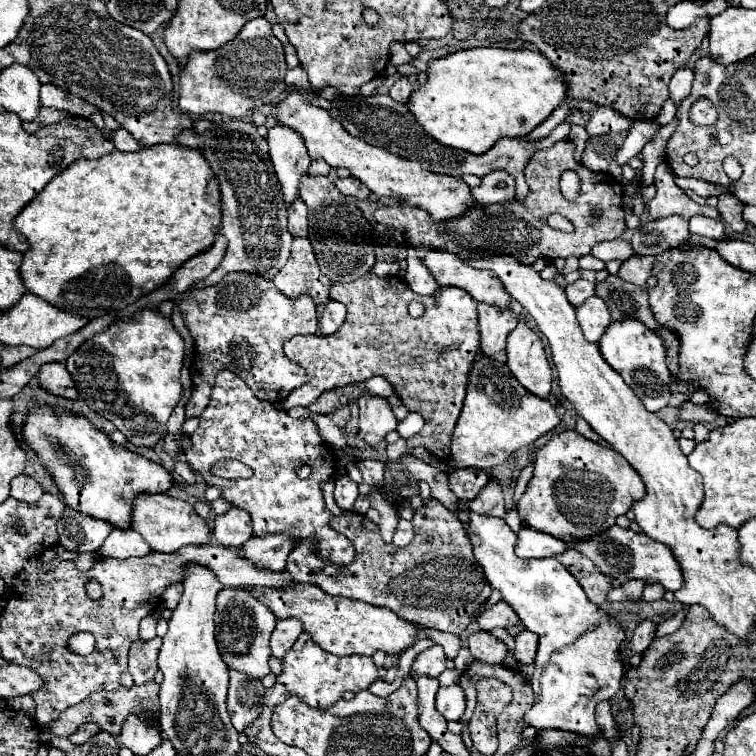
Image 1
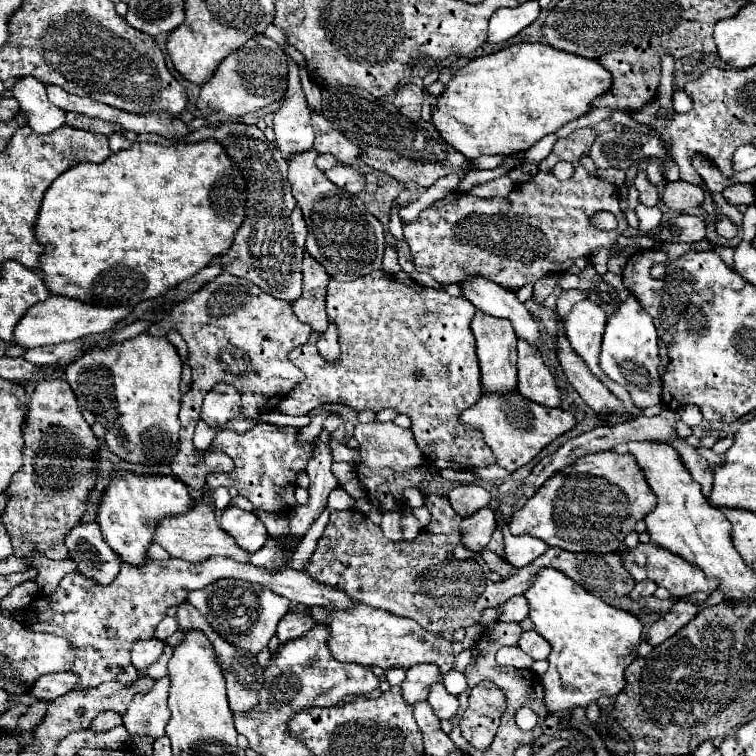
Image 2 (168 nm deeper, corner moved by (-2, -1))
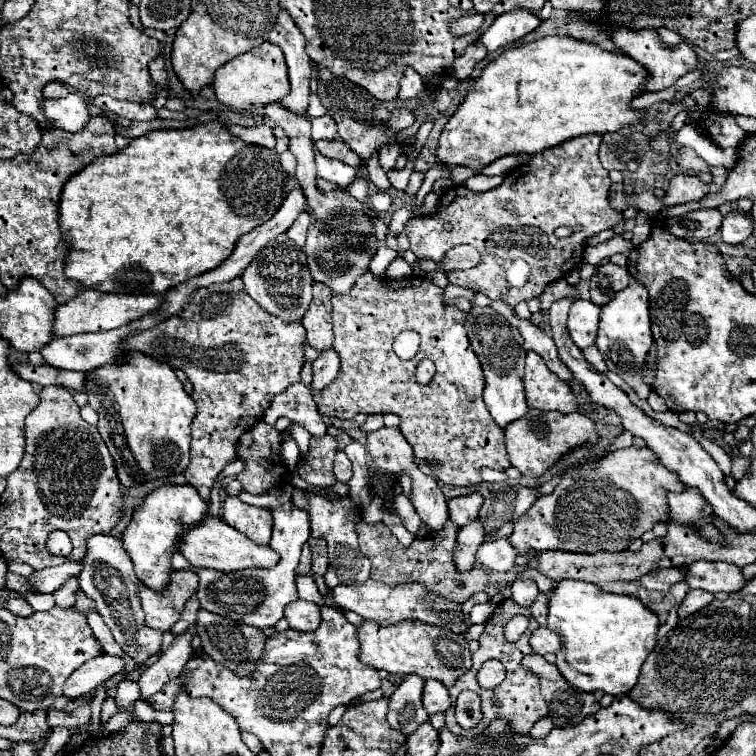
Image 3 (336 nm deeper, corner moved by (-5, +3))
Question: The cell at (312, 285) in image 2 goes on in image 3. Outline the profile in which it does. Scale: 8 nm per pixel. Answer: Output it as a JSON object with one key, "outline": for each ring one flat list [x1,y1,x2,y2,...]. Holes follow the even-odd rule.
{"outline":[[320,282,314,284,314,300,304,316,302,326,306,328,306,342,324,352,332,348,334,334,332,334,332,290,322,286]]}

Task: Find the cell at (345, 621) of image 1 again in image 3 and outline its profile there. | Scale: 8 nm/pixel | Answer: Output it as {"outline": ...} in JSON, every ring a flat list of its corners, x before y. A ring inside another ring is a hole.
{"outline":[[366,620,358,628,360,638,360,662,390,674,418,674,422,678,434,678,450,688,462,674,472,666,472,652,468,640,450,630,440,630,438,626,422,622,400,622,396,626,380,626]]}

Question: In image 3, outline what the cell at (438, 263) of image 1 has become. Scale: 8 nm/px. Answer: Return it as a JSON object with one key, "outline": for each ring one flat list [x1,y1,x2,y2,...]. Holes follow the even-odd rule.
{"outline":[[500,300,492,302,492,308,494,308,498,314,502,314,512,326,516,326,516,328,522,332,522,336,524,336,524,340,526,340,526,342,524,342,524,348,526,348,526,350,534,350,536,354,540,354,542,360,546,362,546,366,548,366,552,372,556,372,562,382,566,382,568,386,576,384,572,372,570,372,570,370,562,364,562,360,558,358,556,344,554,344,552,336,548,336,548,334,546,334,544,330,540,330,538,326,534,326,530,320,520,320,520,318,516,318,516,316,514,316,514,308,506,306,506,304,500,302]]}

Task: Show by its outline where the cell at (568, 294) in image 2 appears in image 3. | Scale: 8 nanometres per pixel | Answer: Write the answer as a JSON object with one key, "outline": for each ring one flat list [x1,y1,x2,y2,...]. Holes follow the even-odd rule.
{"outline":[[560,278,560,280,552,282,552,284,548,284,548,286,544,288,544,292,540,294,540,308,542,308,542,312,546,312,546,310,552,306,552,302,556,302,556,300,560,300,560,298,566,298,566,296,578,298,578,290,572,288,564,278]]}

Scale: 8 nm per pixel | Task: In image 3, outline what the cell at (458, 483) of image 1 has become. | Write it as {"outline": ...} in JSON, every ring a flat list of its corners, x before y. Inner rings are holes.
{"outline":[[470,494,470,496,458,496,454,500,448,502,448,508,450,508,450,520,462,528,466,526,468,522,476,520,478,518,478,512,482,508,482,502,484,498,480,494]]}

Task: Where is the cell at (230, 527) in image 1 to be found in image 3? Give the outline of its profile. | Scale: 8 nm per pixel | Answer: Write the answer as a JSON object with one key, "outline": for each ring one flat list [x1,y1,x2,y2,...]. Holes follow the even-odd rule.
{"outline":[[228,496,222,504,222,518,226,524,240,530,256,544,270,542,272,514,266,508,256,508,256,506,244,504,238,496]]}

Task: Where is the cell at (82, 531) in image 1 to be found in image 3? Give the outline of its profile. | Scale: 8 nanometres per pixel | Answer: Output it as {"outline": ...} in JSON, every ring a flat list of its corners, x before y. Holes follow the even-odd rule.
{"outline":[[92,536,88,540,88,554,82,560,84,570,78,576,80,590,96,602,96,610,104,618,106,626,110,628,114,640,122,646,122,650,136,660,136,664,144,664,150,656,158,654,162,644,162,632,152,630,144,624,144,612,140,606,136,586,140,580,134,574,132,560,124,550,122,542,114,536]]}

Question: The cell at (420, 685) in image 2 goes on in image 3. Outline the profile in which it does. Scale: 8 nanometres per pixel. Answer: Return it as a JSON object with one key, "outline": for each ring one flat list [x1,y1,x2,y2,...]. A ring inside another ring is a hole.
{"outline":[[412,674,394,690,388,702,388,724,394,730,404,730,404,734,412,734,420,724,428,720,428,714,422,706,422,688,424,678]]}

